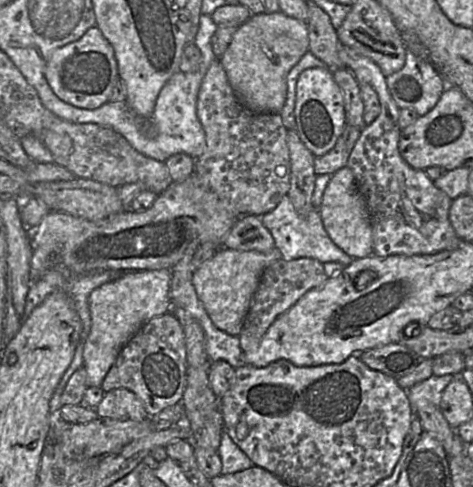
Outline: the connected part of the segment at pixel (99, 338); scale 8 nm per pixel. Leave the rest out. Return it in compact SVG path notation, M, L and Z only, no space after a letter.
M171 269L126 271L118 279L105 283L92 291L88 301L91 320L90 331L84 341L83 352L83 367L86 369L90 387L101 387L122 348L146 322L170 311L171 279Z

